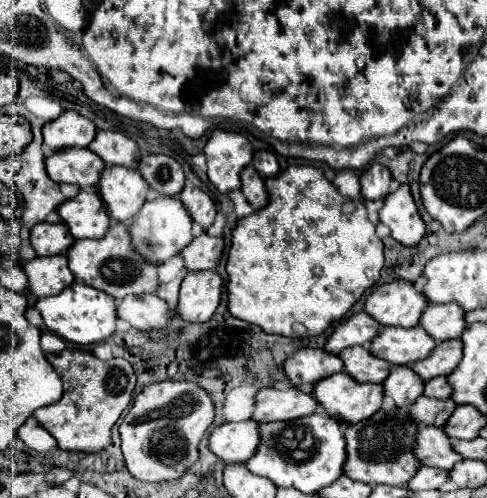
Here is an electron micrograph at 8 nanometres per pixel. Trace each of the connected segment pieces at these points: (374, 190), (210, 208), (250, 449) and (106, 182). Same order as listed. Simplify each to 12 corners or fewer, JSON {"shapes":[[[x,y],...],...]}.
{"shapes":[[[371,164],[361,176],[365,200],[389,194],[391,172],[381,164]],[[187,184],[181,202],[207,230],[217,214],[215,202],[201,188]],[[227,422],[209,438],[225,464],[255,454],[255,422]],[[107,166],[97,188],[109,216],[131,224],[151,192],[141,172]]]}

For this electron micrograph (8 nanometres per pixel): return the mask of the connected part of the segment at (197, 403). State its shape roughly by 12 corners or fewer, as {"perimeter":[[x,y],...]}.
{"perimeter":[[195,382],[143,388],[119,426],[129,472],[181,478],[215,408]]}

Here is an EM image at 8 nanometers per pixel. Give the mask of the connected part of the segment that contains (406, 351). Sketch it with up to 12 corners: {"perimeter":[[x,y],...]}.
{"perimeter":[[383,328],[369,352],[389,364],[427,358],[435,340],[421,328]]}

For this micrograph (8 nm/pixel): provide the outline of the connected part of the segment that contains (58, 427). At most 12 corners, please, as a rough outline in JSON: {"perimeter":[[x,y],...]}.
{"perimeter":[[47,354],[63,398],[35,410],[61,450],[99,452],[129,406],[125,358]]}

